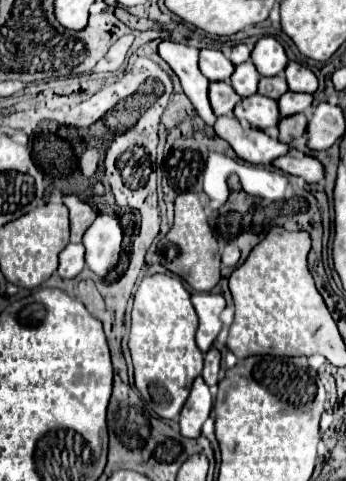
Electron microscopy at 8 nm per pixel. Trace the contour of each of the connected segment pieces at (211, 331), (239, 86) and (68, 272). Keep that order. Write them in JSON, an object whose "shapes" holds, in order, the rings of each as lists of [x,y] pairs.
{"shapes":[[[[193,293],[191,295],[193,307],[199,315],[199,329],[197,329],[197,347],[207,353],[213,345],[215,337],[221,331],[221,313],[225,309],[225,297],[215,293]]],[[[245,61],[235,67],[235,73],[231,77],[231,85],[241,97],[249,97],[257,93],[257,83],[259,83],[259,73],[251,61]]],[[[69,243],[61,253],[59,253],[59,269],[57,273],[61,277],[75,277],[81,273],[81,269],[85,267],[85,259],[83,259],[85,247],[79,243]]]]}

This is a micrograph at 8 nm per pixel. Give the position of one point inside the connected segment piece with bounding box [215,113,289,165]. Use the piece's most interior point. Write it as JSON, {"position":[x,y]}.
{"position":[250,143]}

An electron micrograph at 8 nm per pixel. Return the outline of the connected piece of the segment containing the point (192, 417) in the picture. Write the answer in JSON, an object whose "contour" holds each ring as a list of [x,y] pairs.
{"contour":[[[201,377],[195,379],[193,387],[191,387],[191,395],[183,405],[181,411],[181,435],[189,437],[189,439],[197,439],[201,435],[201,425],[205,423],[205,419],[209,417],[213,399],[209,393],[209,387],[205,385],[205,381]]]}

